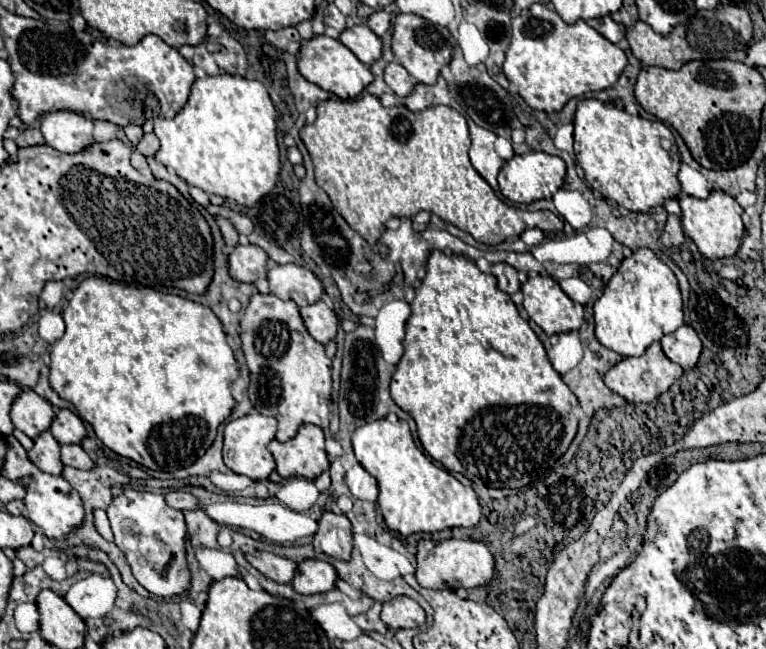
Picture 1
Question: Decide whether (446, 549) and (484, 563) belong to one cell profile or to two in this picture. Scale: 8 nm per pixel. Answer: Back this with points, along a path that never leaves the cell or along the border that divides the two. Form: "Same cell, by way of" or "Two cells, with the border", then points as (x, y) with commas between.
Same cell, by way of (455, 545)

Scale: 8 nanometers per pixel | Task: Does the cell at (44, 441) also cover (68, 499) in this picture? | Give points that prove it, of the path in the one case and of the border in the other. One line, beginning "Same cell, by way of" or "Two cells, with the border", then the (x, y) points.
Two cells, with the border (27, 451), (28, 458), (32, 461), (32, 464), (38, 466), (40, 470), (48, 472), (48, 474), (55, 474), (56, 476), (61, 475)

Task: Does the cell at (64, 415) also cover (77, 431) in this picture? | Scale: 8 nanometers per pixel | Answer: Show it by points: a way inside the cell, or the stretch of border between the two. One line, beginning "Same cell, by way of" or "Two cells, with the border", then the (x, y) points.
Same cell, by way of (73, 421)

